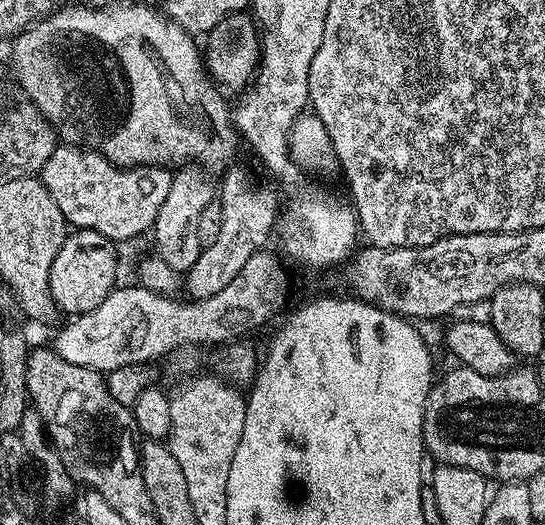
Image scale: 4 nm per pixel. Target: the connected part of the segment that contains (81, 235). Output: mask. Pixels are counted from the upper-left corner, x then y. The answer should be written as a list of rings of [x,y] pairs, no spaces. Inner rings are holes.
[[[88,228],[72,231],[63,241],[61,250],[57,250],[57,258],[53,258],[53,266],[49,274],[49,288],[55,300],[56,309],[67,311],[67,314],[88,312],[111,293],[116,287],[115,275],[119,272],[119,260],[115,257],[116,241],[105,238],[105,234],[97,234]]]

